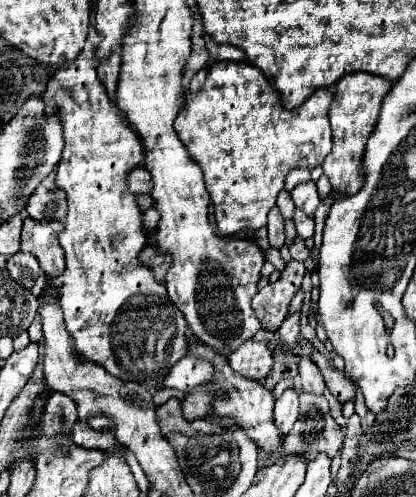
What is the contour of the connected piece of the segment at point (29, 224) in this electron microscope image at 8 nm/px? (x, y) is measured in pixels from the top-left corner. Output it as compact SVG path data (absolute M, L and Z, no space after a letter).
M30 217L24 219L22 227L22 251L32 253L42 271L48 277L58 277L64 271L64 251L58 243L58 233L62 231L60 221L34 221Z

